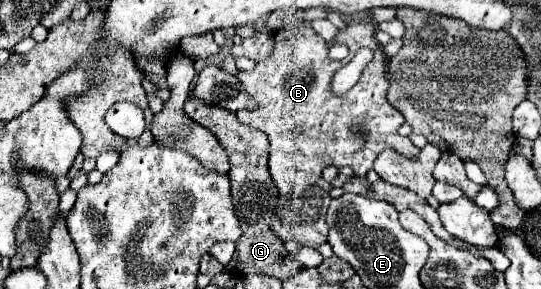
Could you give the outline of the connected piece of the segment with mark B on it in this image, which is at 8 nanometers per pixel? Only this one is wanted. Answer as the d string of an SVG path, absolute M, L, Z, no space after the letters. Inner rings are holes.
M306 23L294 33L278 31L274 35L274 51L268 59L256 63L252 71L238 71L236 77L244 91L256 103L254 109L240 109L236 117L250 127L264 131L270 139L270 175L276 189L286 193L300 193L314 185L322 169L328 165L350 165L356 177L366 177L374 159L384 149L394 149L404 157L416 157L418 147L408 137L398 133L404 117L386 101L390 81L386 79L386 55L374 37L370 23L348 25L342 31L342 43L350 47L350 55L342 61L332 61L324 39ZM360 47L368 47L374 59L362 71L358 83L344 95L332 91L332 77L338 69L348 65ZM352 121L362 121L368 129L368 139L356 137L348 127Z

